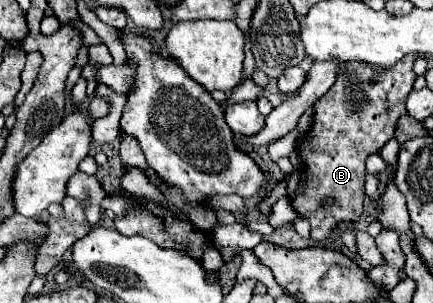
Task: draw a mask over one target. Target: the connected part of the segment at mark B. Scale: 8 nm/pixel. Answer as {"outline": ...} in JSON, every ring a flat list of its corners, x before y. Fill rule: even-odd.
{"outline":[[405,56,401,58,393,68,383,70,377,74,375,86,383,88,385,100,363,100,363,64,361,62,347,62,347,76,337,76,337,82,333,84,333,88,321,96,321,100,317,100,315,104,315,118,313,118,313,126,311,130,297,142,297,150,301,154,301,162,305,164,303,174,307,178,307,192,301,196,293,198,293,206,299,214,305,214,311,222,311,238,315,240,323,240,329,236,329,230,337,224,337,222,349,222,349,220,357,220,363,212,363,200,365,200,365,160,369,154,379,152,387,140,393,138,395,132,395,122,397,118,401,118,405,114,405,100,407,94,413,90,413,82,415,82,415,72,413,72,413,62,417,56],[325,196,333,196,335,204,331,204,329,208,321,208,321,200]]}

